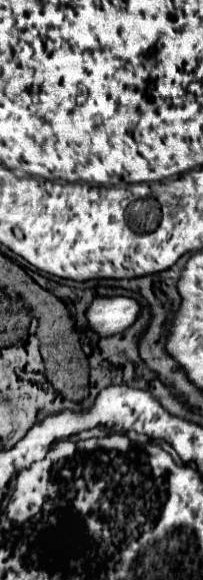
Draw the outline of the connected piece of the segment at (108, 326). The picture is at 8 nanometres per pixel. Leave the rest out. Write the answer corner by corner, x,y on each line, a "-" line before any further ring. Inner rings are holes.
98,297
90,305
86,317
90,327
98,335
116,335
134,323
134,319
138,317
138,303
128,297

